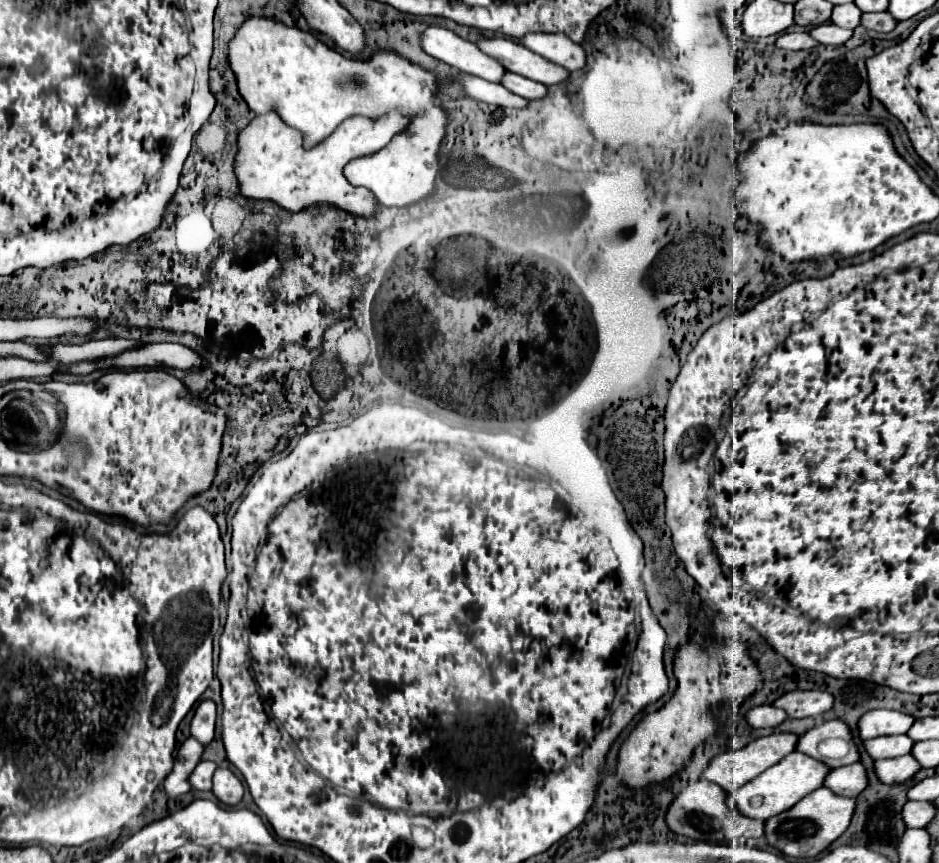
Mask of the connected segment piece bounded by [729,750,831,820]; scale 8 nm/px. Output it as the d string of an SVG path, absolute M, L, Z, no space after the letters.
M795 750L789 756L785 756L779 764L767 768L761 776L757 776L749 784L745 784L745 788L729 790L729 802L733 802L743 816L767 820L771 816L777 816L789 808L793 808L801 798L805 798L815 788L821 788L825 776L829 772L831 772L831 768L827 764Z

